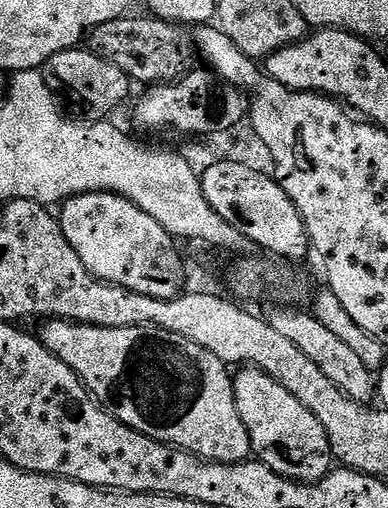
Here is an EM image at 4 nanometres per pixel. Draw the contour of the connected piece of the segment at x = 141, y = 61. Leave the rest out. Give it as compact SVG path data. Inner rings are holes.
M133 17L116 18L107 20L107 24L99 24L99 28L88 35L87 48L95 56L115 64L115 68L122 70L134 83L175 82L194 69L195 47L192 37L182 27L164 22L162 18Z

